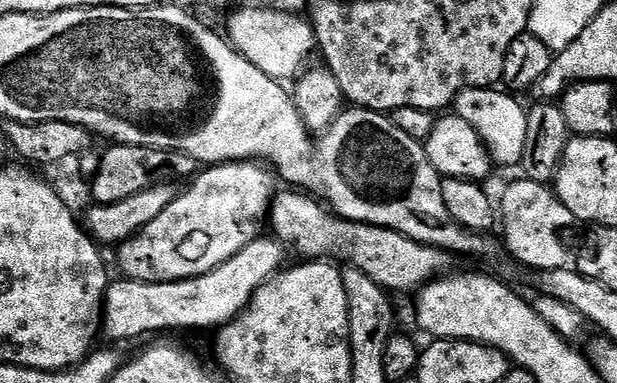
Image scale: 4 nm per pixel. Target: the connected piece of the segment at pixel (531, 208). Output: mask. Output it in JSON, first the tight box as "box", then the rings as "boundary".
{"box":[503,178,577,271],"boundary":[[[518,178],[507,194],[509,202],[503,212],[503,242],[508,252],[510,250],[517,261],[532,271],[568,267],[573,260],[571,242],[577,236],[573,230],[577,221],[556,193],[548,185]]]}

